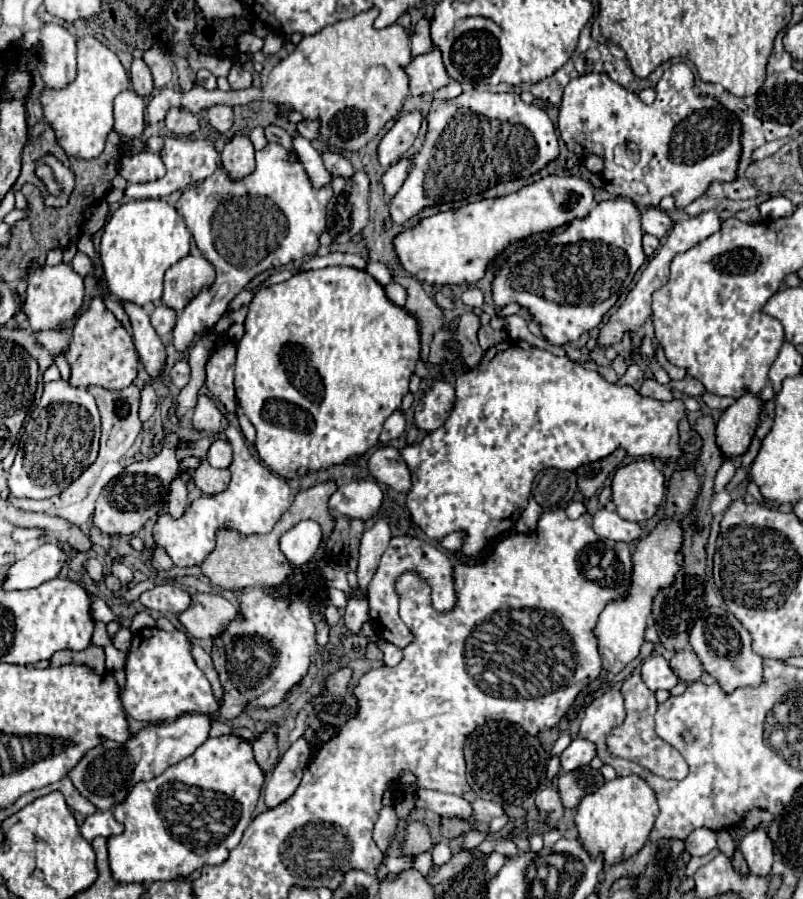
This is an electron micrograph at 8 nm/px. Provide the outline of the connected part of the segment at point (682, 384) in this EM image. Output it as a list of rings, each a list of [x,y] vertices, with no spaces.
[[[686,376],[686,378],[680,380],[680,382],[670,382],[670,388],[682,390],[682,392],[686,392],[688,396],[694,396],[694,398],[700,398],[702,394],[708,392],[708,390],[704,388],[704,384],[700,384],[698,380],[694,380],[694,378],[690,378],[690,376]]]

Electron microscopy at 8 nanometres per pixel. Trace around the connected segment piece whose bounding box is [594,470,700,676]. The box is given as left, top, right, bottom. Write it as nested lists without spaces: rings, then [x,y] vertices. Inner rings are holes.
[[[692,470],[686,472],[676,472],[670,482],[668,490],[668,502],[666,502],[666,514],[664,520],[644,538],[636,542],[636,550],[632,556],[634,562],[634,572],[632,572],[632,586],[628,592],[628,598],[622,602],[612,602],[604,608],[600,614],[598,626],[594,630],[598,644],[600,644],[600,656],[602,656],[602,668],[610,674],[616,676],[618,672],[624,670],[628,662],[632,662],[638,656],[642,636],[646,630],[646,616],[650,614],[652,600],[658,590],[670,586],[674,582],[676,572],[680,570],[682,556],[680,556],[680,546],[682,546],[682,528],[680,528],[680,518],[684,516],[686,510],[692,508],[692,500],[696,498],[700,488],[698,474]]]

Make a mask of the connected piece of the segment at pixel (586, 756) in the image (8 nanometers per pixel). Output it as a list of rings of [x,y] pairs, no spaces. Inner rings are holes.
[[[576,738],[570,742],[570,746],[560,754],[560,768],[562,772],[572,772],[580,766],[590,764],[590,760],[596,756],[596,746],[588,740]]]

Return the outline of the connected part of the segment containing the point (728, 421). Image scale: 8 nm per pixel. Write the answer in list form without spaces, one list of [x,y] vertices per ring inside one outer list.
[[[754,394],[740,396],[728,410],[724,410],[718,420],[716,436],[718,446],[722,448],[726,458],[740,456],[748,450],[750,440],[758,426],[758,416],[762,412],[762,402]]]

